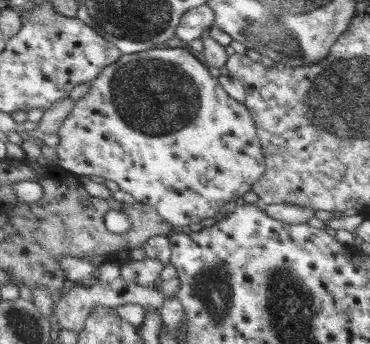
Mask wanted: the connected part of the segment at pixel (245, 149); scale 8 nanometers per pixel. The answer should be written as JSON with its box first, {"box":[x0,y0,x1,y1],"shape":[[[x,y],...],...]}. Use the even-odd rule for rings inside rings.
{"box":[55,48,265,230],"shape":[[[153,48],[136,54],[122,54],[115,63],[105,66],[97,78],[91,81],[87,93],[75,101],[73,110],[57,130],[59,137],[59,142],[55,146],[58,156],[57,166],[73,175],[101,176],[105,180],[112,180],[119,185],[119,189],[129,193],[137,202],[152,206],[175,230],[195,222],[213,221],[226,202],[242,197],[265,173],[265,158],[261,152],[261,142],[257,138],[257,128],[247,108],[241,102],[233,100],[221,88],[219,81],[209,74],[208,67],[200,57],[193,56],[185,48]]]}

